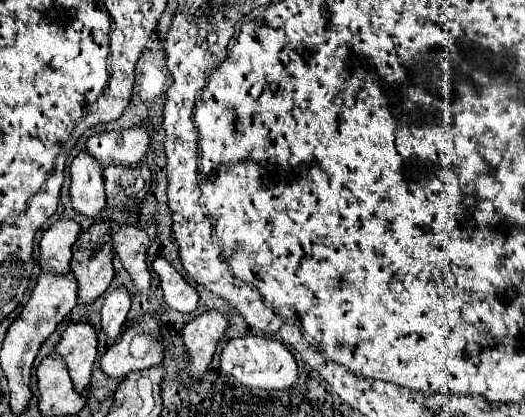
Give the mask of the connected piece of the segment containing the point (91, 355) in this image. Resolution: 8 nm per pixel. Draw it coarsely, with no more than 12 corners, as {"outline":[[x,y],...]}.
{"outline":[[90,322],[66,328],[56,354],[76,390],[84,390],[98,356]]}

